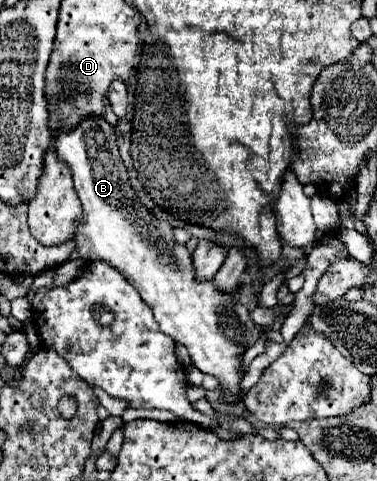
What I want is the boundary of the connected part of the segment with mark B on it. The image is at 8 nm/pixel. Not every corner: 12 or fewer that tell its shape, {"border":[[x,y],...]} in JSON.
{"border":[[115,129],[55,131],[83,217],[75,251],[115,267],[161,331],[239,399],[259,339],[239,295],[193,279],[137,201]]}

